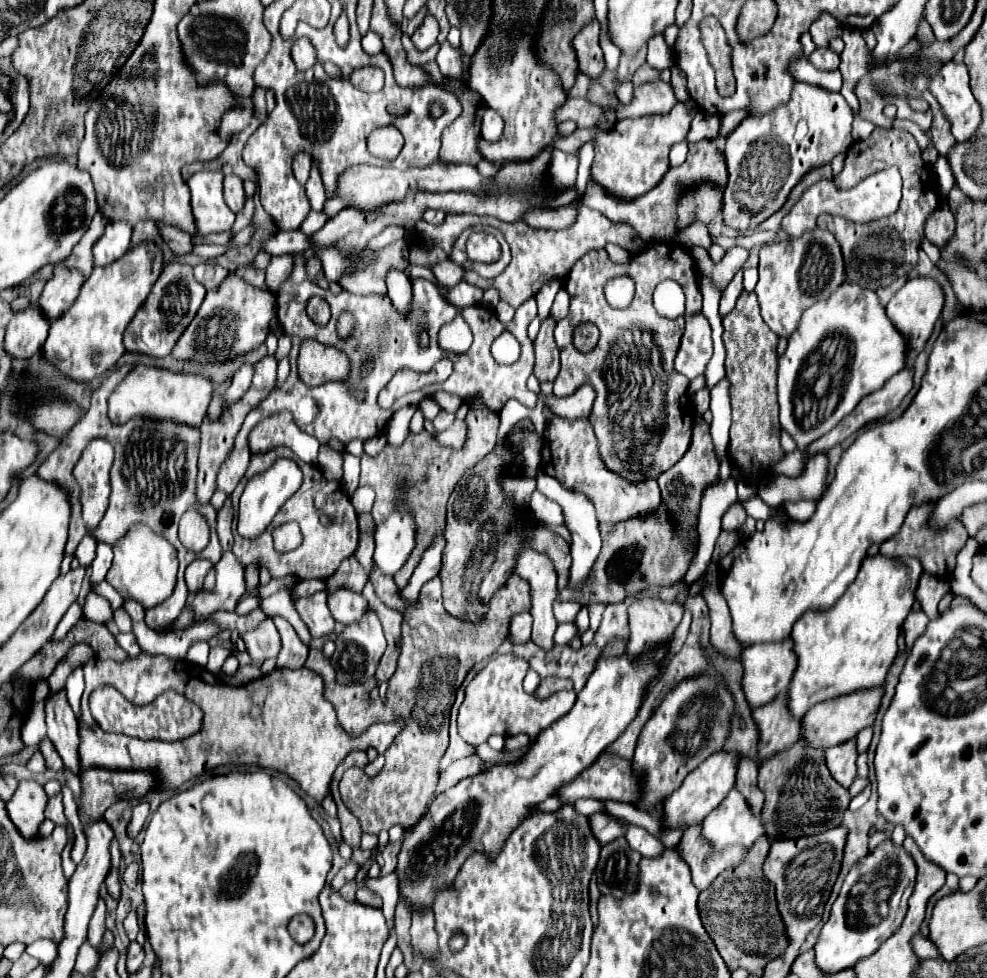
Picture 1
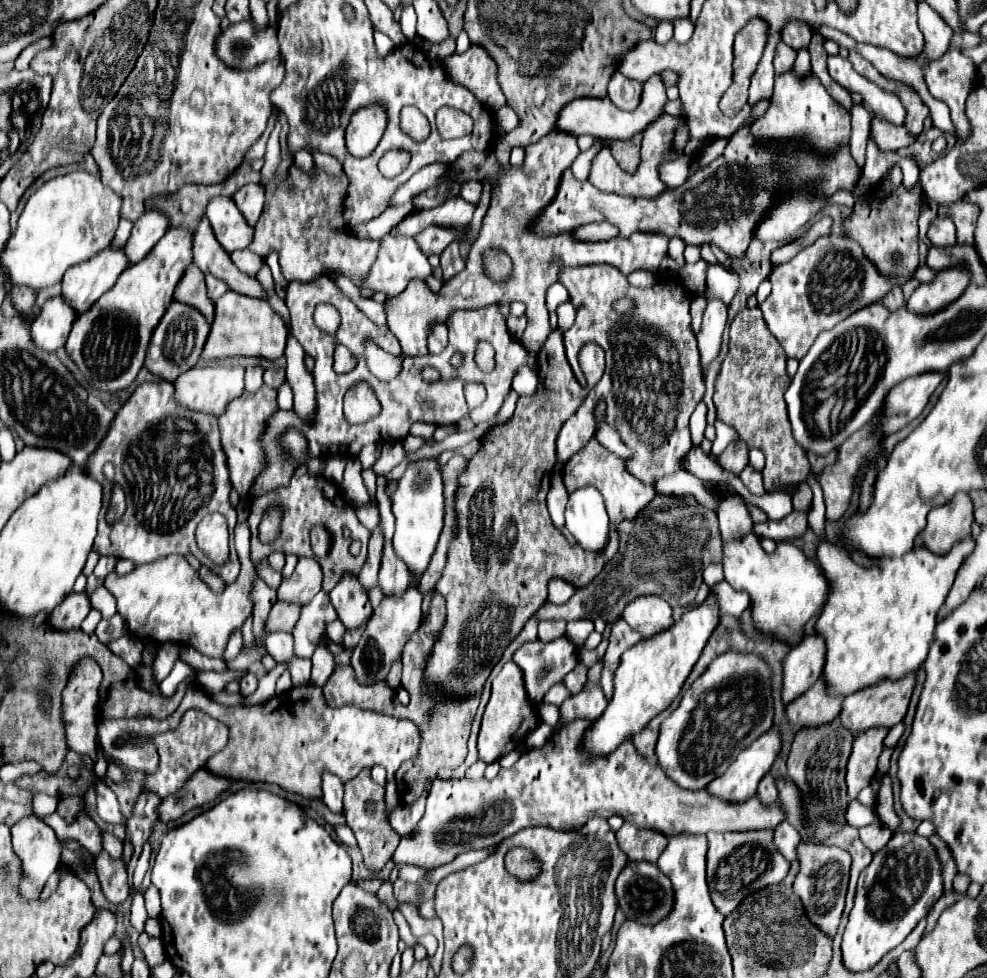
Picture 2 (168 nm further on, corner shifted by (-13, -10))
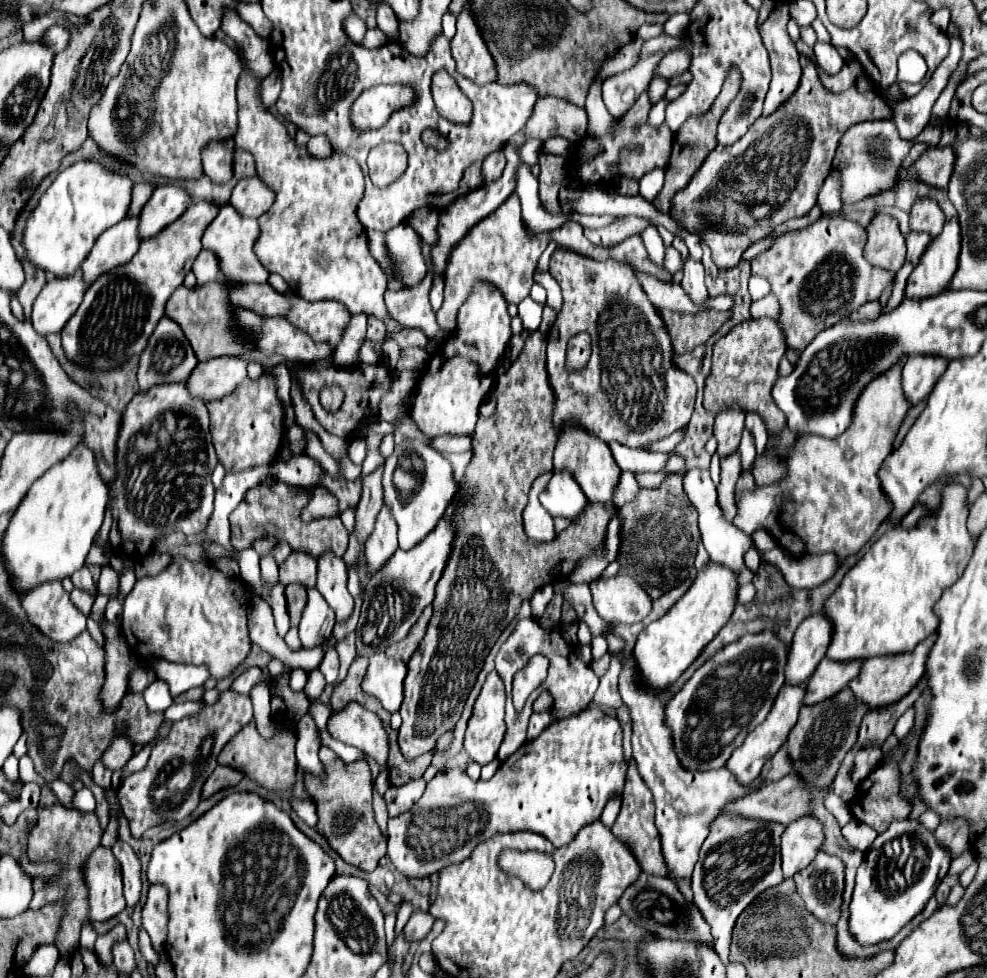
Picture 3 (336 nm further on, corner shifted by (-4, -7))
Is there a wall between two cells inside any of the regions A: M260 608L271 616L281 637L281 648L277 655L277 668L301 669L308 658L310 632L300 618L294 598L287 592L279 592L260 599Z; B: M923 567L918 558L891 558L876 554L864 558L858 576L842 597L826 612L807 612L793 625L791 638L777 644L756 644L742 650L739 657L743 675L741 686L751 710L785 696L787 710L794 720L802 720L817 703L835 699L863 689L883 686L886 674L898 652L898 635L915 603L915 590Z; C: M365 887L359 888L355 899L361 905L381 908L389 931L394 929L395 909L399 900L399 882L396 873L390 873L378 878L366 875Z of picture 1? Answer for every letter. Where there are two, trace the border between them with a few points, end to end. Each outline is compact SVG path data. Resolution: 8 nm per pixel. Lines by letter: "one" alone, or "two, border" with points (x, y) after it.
A: two, border (272, 617), (274, 615), (281, 615), (285, 618), (307, 646)
B: two, border (791, 638), (795, 663), (792, 676), (786, 686), (785, 695)
C: two, border (365, 886), (378, 895), (382, 902), (381, 907)

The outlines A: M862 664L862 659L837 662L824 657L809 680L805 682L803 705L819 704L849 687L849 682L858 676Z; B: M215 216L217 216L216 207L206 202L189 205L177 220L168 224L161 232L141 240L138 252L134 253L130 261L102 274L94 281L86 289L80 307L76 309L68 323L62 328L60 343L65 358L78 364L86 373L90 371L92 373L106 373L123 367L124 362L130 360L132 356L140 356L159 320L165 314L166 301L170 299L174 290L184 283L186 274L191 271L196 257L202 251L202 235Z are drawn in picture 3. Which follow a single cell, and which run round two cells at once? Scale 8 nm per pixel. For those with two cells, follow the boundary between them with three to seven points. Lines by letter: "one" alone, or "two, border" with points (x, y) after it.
A: one
B: one

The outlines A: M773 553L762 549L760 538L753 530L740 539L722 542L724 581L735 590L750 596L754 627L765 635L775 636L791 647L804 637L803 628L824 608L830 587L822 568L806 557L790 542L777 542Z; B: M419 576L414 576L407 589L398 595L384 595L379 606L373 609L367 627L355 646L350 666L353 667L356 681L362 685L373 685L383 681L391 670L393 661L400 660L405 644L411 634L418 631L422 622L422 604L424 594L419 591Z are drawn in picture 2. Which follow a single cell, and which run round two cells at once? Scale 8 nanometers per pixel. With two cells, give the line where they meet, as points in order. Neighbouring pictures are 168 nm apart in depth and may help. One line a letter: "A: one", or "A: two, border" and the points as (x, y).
A: one
B: one

